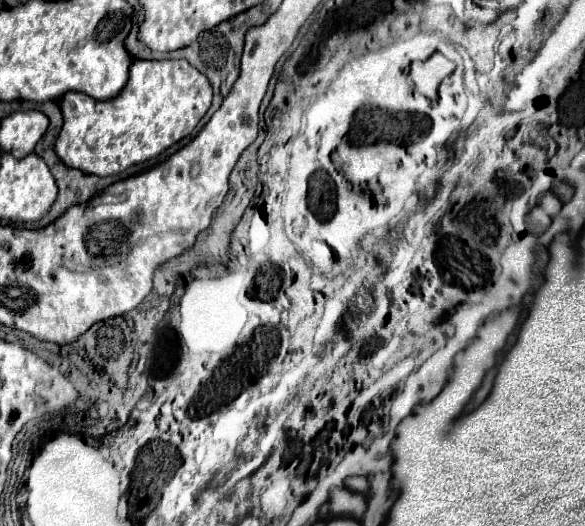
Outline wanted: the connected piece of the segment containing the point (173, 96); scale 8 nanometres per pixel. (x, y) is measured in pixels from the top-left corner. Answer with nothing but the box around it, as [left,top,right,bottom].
[56,60,212,176]

